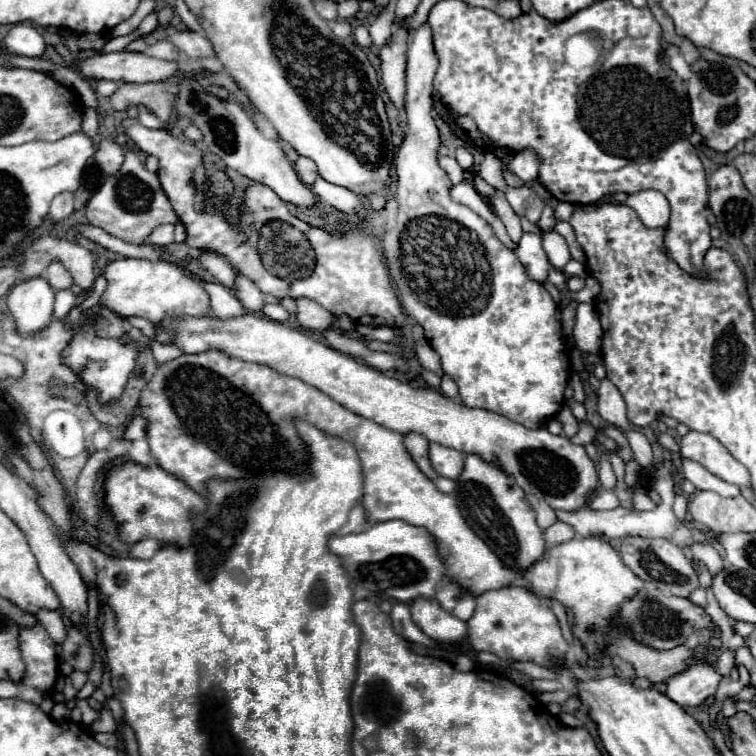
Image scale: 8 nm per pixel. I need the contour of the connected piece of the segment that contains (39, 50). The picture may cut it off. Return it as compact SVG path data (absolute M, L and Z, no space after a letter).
M17 24L9 30L3 40L3 46L9 54L27 56L27 58L41 58L45 52L43 36L29 24Z

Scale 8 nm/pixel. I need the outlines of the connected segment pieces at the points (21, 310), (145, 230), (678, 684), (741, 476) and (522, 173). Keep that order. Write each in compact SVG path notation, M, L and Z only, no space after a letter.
M43 276L15 286L7 296L7 308L15 320L17 332L35 336L37 332L47 328L53 320L53 300L55 290Z
M135 150L125 152L125 162L123 162L119 174L121 176L107 178L105 184L87 202L85 216L87 216L89 224L99 226L105 232L109 232L111 236L121 238L125 242L139 244L139 242L145 242L145 238L151 234L151 230L155 226L161 226L161 224L167 224L167 222L169 224L179 222L175 210L167 202L167 196L163 194L163 188L161 188L161 182L157 178L157 174L149 172L141 164Z
M695 660L683 674L673 676L667 682L667 696L681 708L693 708L705 704L715 694L721 676L705 660Z
M689 432L687 436L681 438L681 456L691 458L693 462L699 462L705 466L711 474L717 478L731 482L739 488L749 488L751 478L747 468L735 460L729 450L711 434L701 434L701 432Z
M523 150L523 152L517 152L513 160L507 166L503 166L503 170L521 178L523 182L533 182L537 178L537 170L539 170L537 166L539 166L537 154L533 150Z

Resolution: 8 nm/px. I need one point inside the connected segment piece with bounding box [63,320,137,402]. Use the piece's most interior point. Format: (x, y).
(104, 364)

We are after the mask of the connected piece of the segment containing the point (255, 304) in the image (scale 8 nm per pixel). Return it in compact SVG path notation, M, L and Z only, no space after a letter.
M237 274L237 278L235 278L235 296L249 312L261 312L261 308L265 306L263 292L255 286L253 280L249 280L243 274Z

